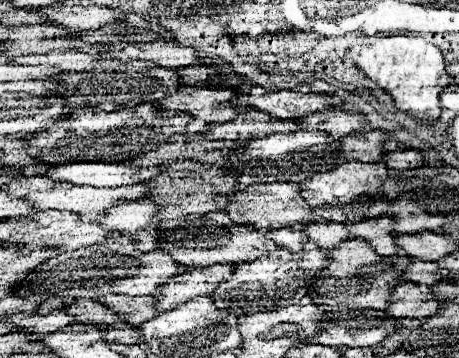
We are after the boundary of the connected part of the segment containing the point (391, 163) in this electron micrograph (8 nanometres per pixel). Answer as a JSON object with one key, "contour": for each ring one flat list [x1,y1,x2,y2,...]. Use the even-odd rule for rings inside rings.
{"contour":[[396,150,396,152,388,152,388,156,384,156,384,162,388,164,388,168,394,170,406,170,406,168,418,168,424,164,424,152,422,150]]}

